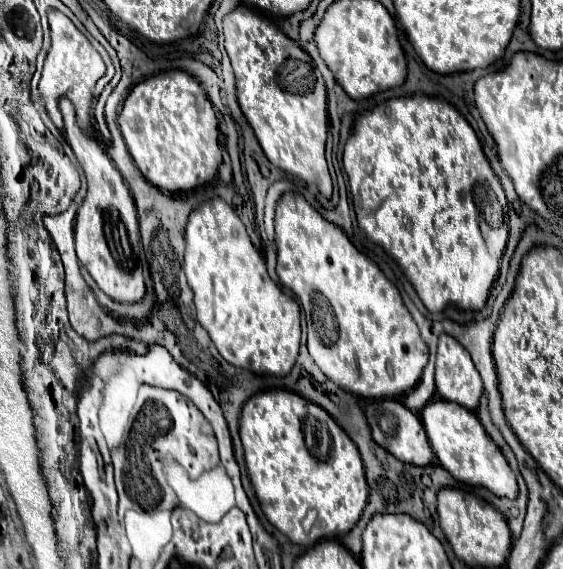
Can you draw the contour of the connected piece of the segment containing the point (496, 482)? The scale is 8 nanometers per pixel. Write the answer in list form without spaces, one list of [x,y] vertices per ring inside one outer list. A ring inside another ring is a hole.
[[[430,401],[422,409],[422,423],[428,435],[428,441],[434,449],[434,455],[454,479],[466,483],[466,485],[478,485],[486,487],[490,493],[502,499],[516,499],[518,497],[518,485],[516,477],[502,455],[502,449],[492,441],[492,437],[484,431],[480,419],[474,411],[468,411],[466,407],[450,401]]]

